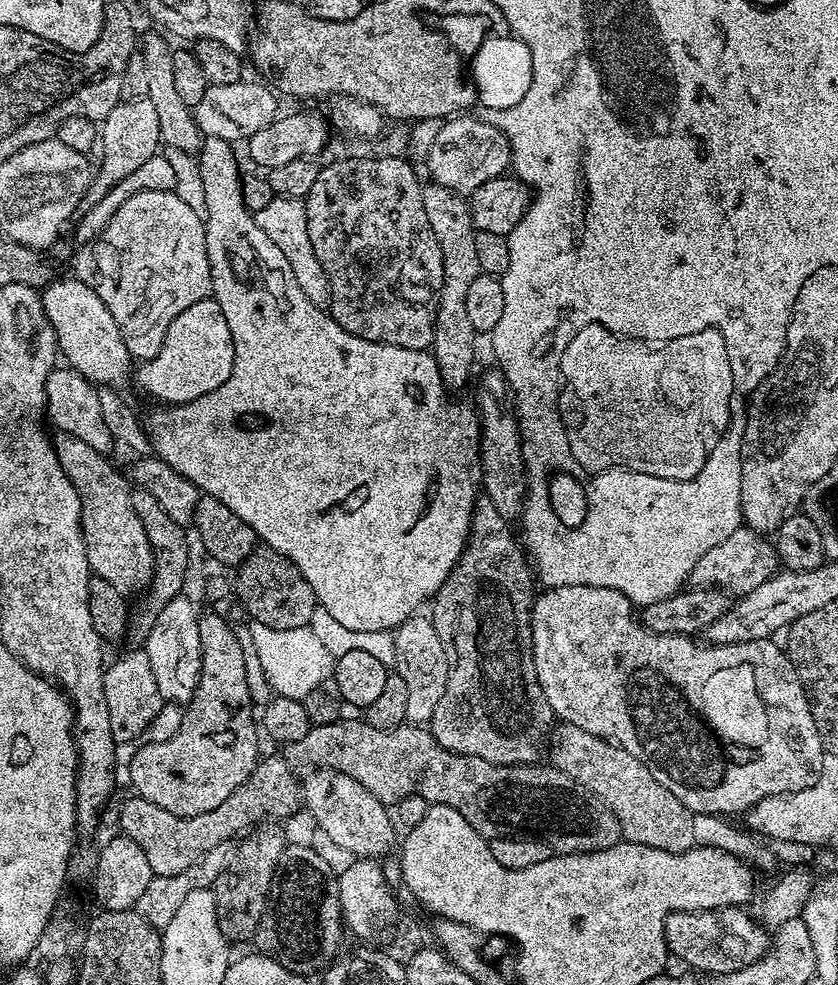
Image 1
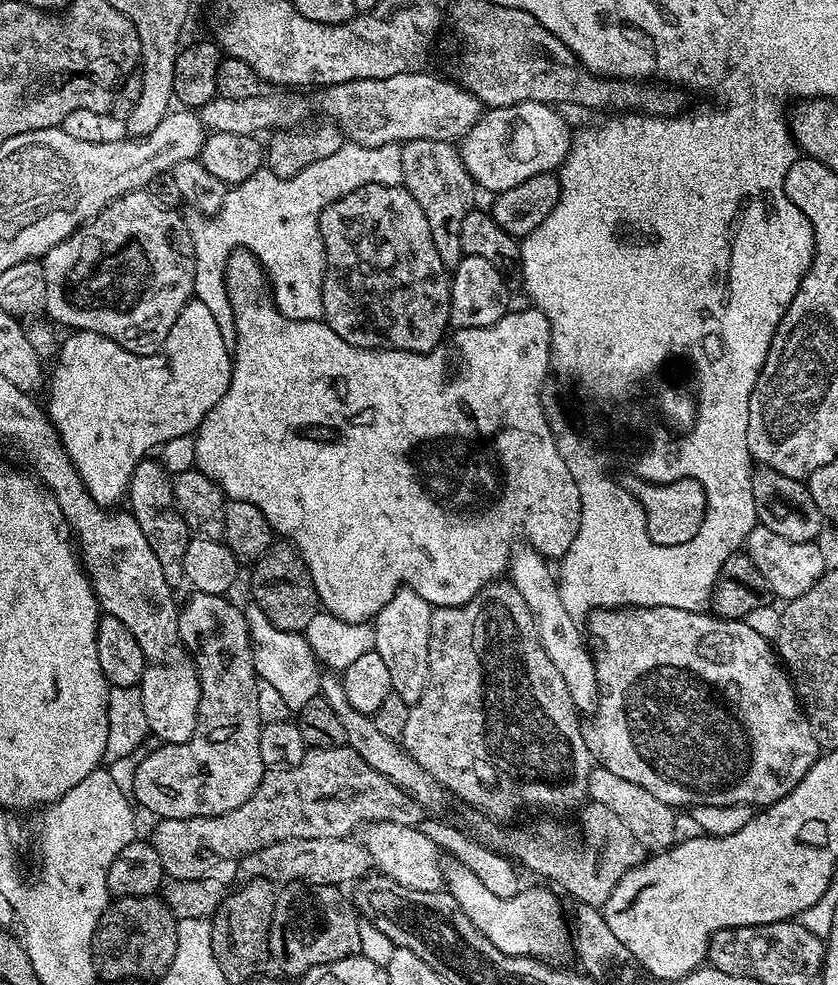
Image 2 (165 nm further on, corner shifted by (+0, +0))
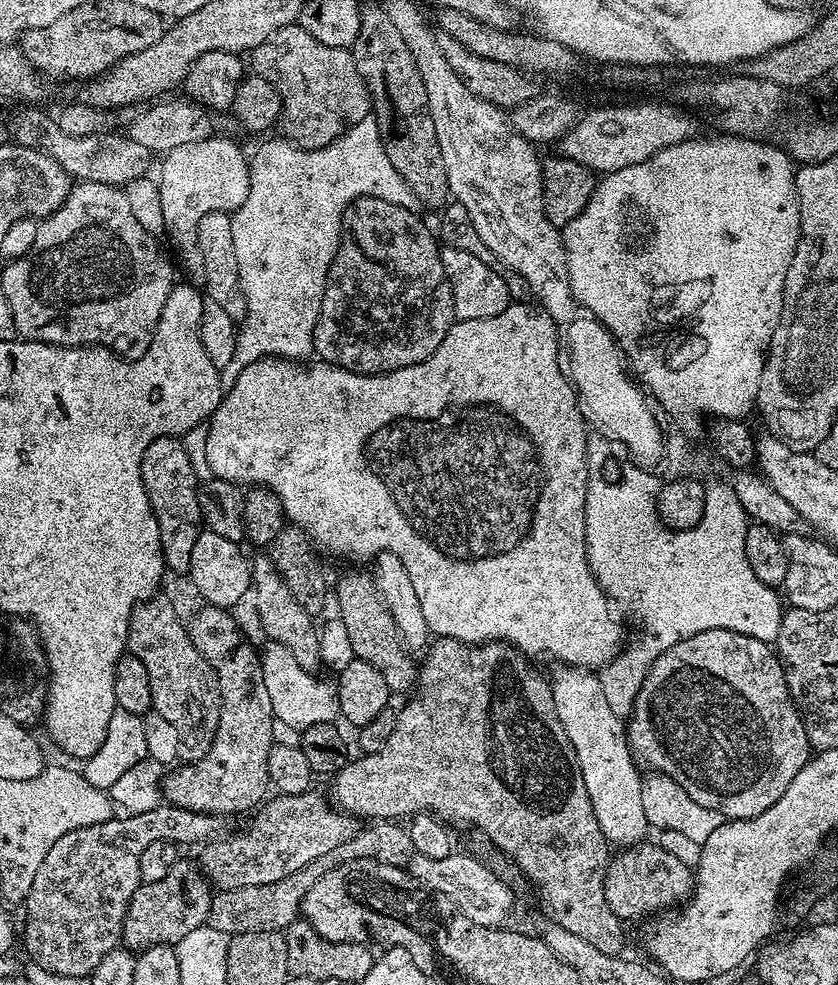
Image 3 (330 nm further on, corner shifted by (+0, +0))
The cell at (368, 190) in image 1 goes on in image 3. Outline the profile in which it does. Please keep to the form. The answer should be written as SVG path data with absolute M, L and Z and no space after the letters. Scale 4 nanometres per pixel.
M363 196L354 202L350 202L350 206L344 212L344 231L340 234L340 250L336 253L334 262L328 271L318 322L314 326L312 347L315 355L323 363L336 364L339 368L345 368L351 372L360 372L363 376L381 376L383 372L393 372L399 368L414 366L418 362L430 358L434 354L434 350L438 350L438 346L442 346L442 338L446 338L446 334L456 323L454 298L440 257L441 245L438 243L433 229L431 232L414 213L415 211L412 208L403 208L394 202L386 202L382 198L374 198L373 196Z

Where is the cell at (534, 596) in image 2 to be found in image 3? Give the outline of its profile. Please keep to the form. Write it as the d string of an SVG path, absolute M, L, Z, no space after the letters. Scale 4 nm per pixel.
M560 666L557 669L550 676L554 706L558 706L558 722L562 722L562 730L566 730L570 746L574 746L574 754L582 770L582 782L586 782L586 794L590 794L590 806L594 806L594 818L598 818L598 826L609 845L631 846L641 843L647 837L644 835L650 832L650 825L646 813L642 811L642 772L632 758L625 723L614 714L614 710L610 710L606 694L602 691L602 682L595 671L583 666Z

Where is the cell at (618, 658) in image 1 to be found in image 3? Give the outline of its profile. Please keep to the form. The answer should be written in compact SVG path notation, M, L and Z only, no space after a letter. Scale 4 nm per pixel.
M721 628L702 630L702 634L694 634L670 646L670 650L660 653L659 658L648 668L646 682L642 682L642 690L638 690L632 713L626 718L626 731L632 758L637 765L645 769L648 767L648 770L661 776L669 776L678 786L682 786L682 790L686 790L686 794L690 794L690 798L694 798L694 802L698 802L698 806L714 810L725 821L752 820L762 814L762 810L770 810L770 806L774 806L774 802L778 802L778 798L786 794L798 770L802 770L802 766L806 766L810 759L810 745L806 738L804 720L788 692L784 667L780 665L780 658L776 655L773 645L758 638L750 638L746 634L738 634L734 630Z

